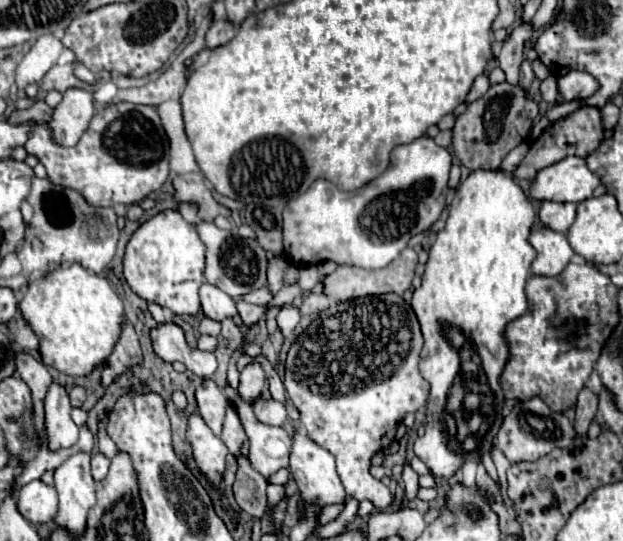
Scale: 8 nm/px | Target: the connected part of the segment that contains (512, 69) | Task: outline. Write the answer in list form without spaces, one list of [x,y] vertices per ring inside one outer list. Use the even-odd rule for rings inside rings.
[[[524,22],[522,26],[516,26],[512,30],[512,34],[504,40],[502,52],[498,56],[500,68],[506,72],[506,82],[516,84],[518,82],[518,74],[520,74],[520,64],[524,60],[524,42],[530,40],[534,34],[534,28],[530,22]]]

